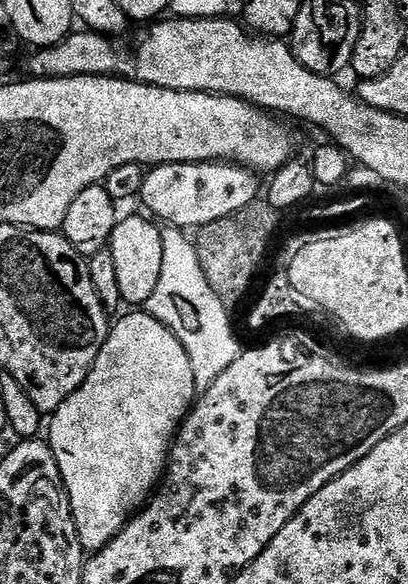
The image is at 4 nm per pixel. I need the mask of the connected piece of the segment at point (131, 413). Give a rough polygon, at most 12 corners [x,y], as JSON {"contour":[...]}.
{"contour":[[146,312],[49,418],[87,552],[150,499],[197,397]]}

